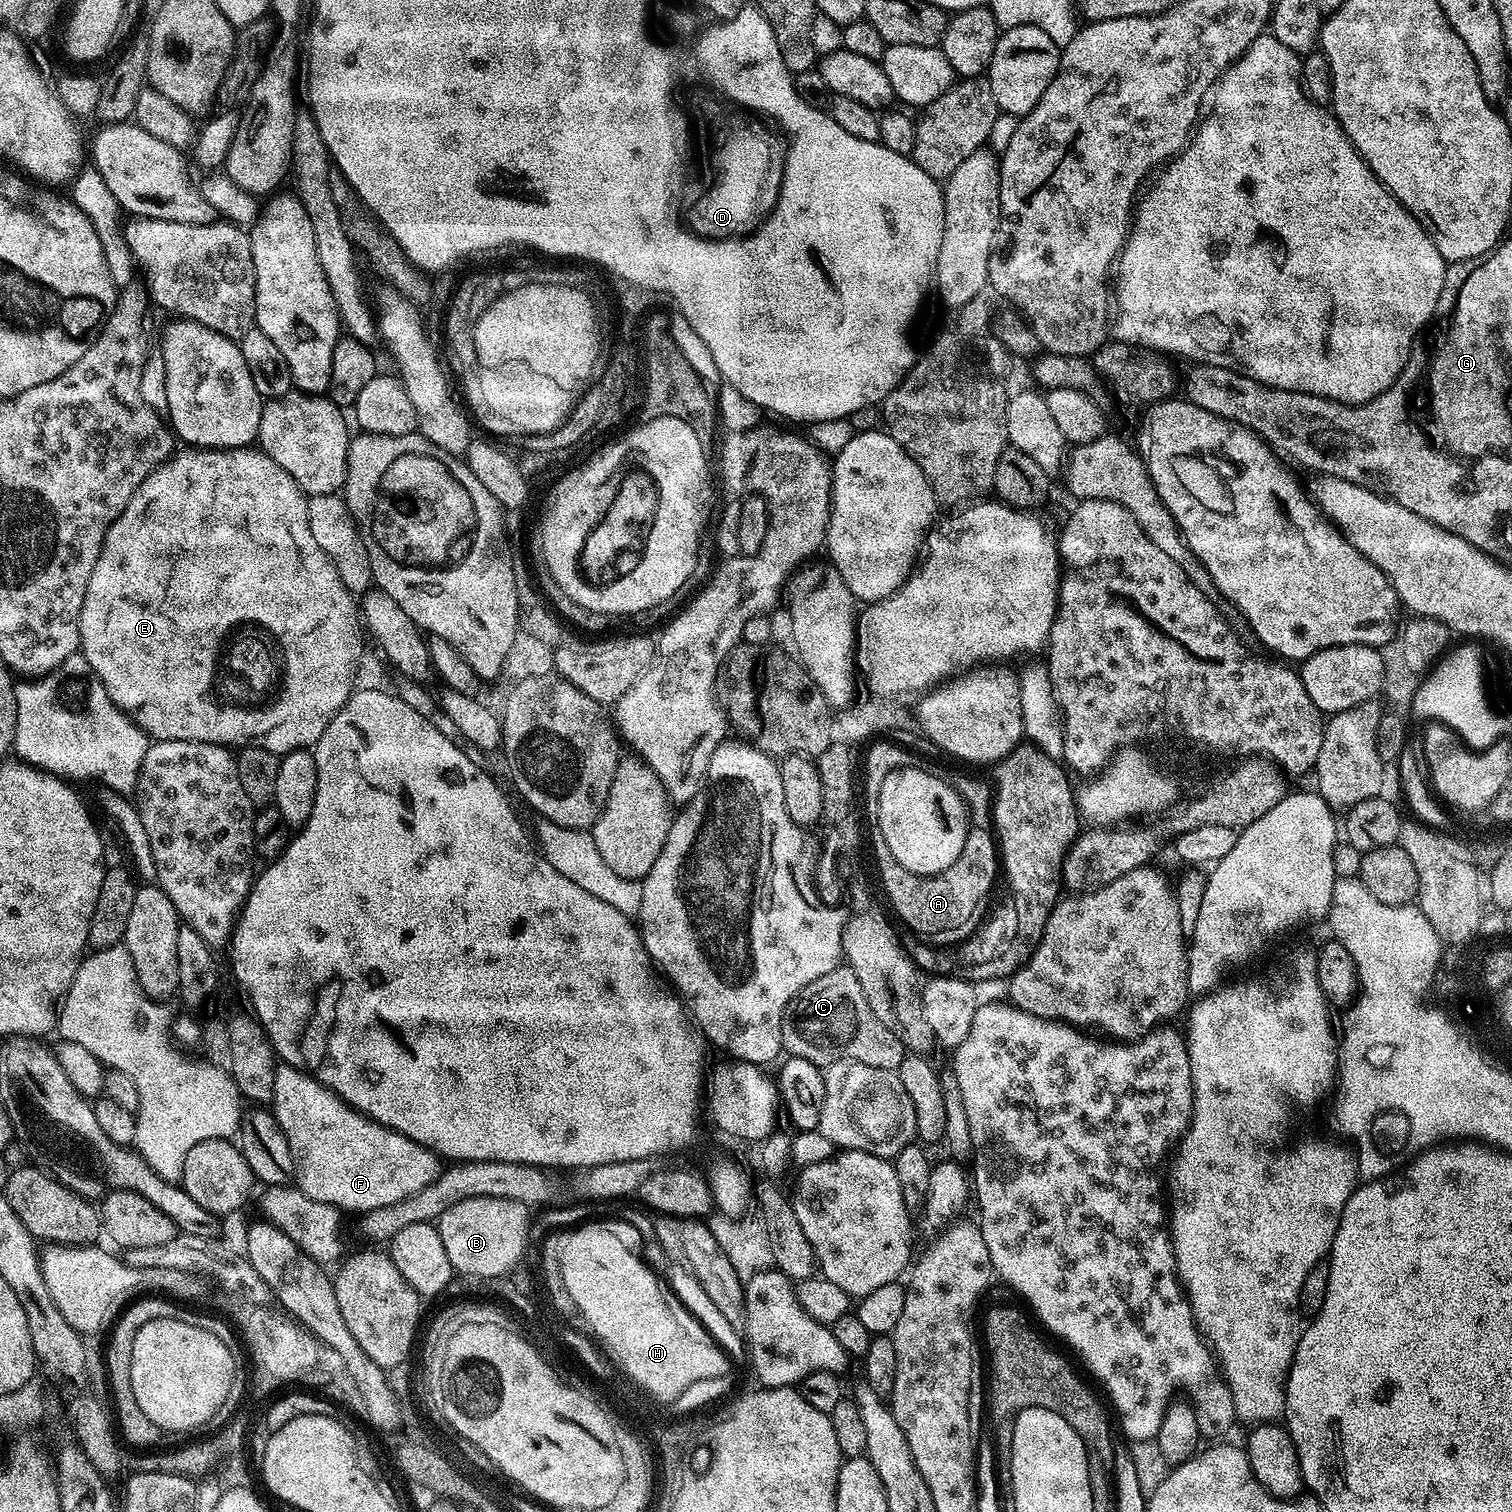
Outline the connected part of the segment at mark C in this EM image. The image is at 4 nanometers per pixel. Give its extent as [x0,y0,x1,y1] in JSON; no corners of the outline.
[780,966,906,1072]

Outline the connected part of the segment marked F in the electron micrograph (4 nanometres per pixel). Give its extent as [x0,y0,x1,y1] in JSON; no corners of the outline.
[270,1063,442,1214]

